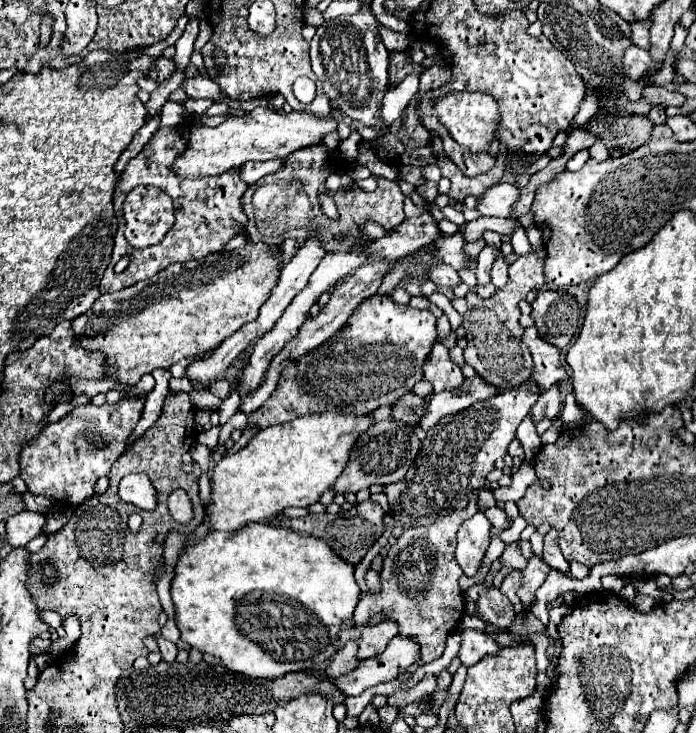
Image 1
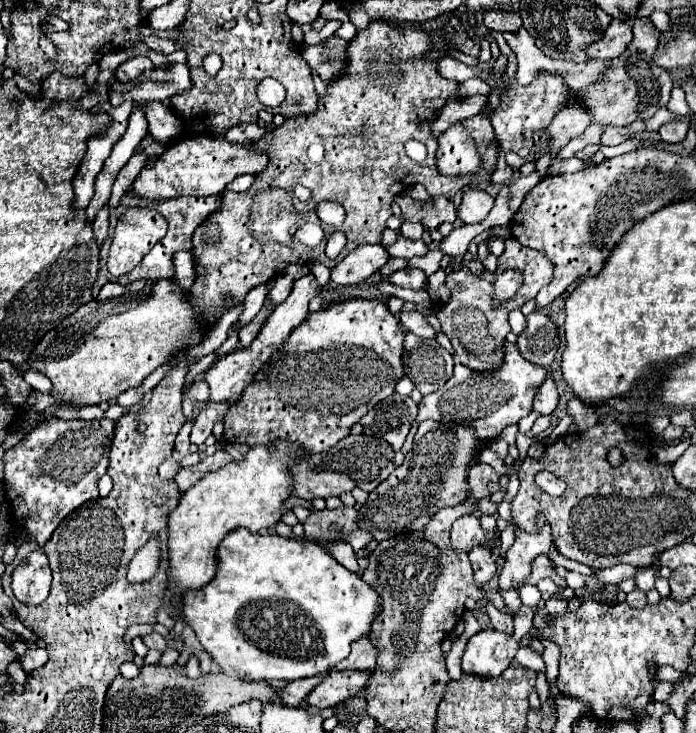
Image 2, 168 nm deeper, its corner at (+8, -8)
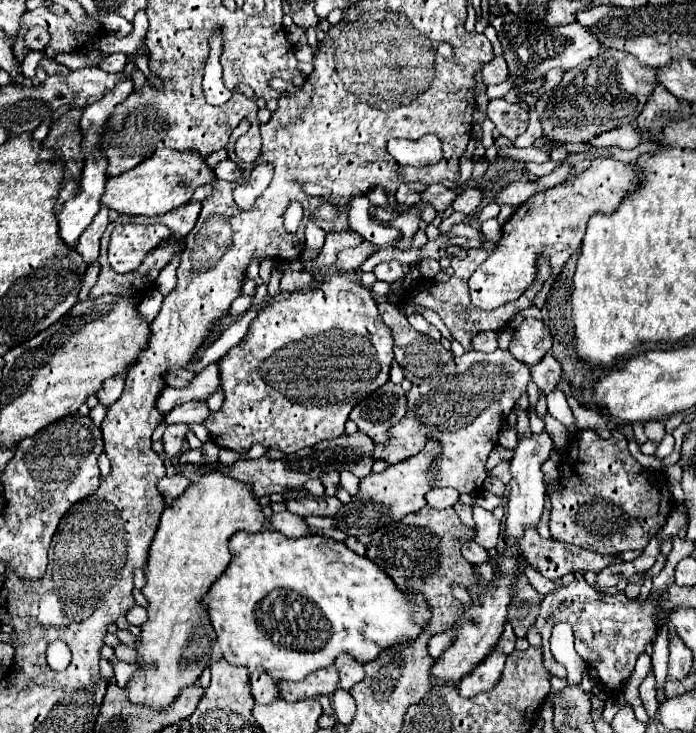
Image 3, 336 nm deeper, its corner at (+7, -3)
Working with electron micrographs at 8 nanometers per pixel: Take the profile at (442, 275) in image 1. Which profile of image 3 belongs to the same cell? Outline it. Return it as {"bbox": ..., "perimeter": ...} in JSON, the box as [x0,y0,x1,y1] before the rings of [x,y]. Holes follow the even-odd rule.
{"bbox":[374,260,404,282],"perimeter":[[[396,260],[392,262],[382,262],[374,268],[374,274],[378,280],[384,280],[384,282],[396,282],[400,278],[404,278],[404,266]]]}

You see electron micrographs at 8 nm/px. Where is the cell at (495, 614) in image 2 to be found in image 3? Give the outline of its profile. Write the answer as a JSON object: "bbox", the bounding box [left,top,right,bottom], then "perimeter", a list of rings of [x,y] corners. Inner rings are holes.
{"bbox":[498,624,516,656],"perimeter":[[[506,624],[504,626],[504,632],[500,636],[500,642],[498,642],[498,648],[508,656],[510,652],[514,652],[514,644],[516,644],[516,636],[514,636],[514,630]]]}

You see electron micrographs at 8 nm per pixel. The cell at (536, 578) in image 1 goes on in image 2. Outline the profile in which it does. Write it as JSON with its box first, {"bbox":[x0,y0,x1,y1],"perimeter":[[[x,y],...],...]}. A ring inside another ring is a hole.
{"bbox":[499,515,551,591],"perimeter":[[[539,515],[537,523],[537,533],[525,533],[521,529],[515,531],[515,543],[507,551],[505,565],[499,573],[499,589],[509,591],[515,589],[515,585],[523,585],[531,575],[531,561],[551,549],[551,527],[543,519],[543,515]]]}

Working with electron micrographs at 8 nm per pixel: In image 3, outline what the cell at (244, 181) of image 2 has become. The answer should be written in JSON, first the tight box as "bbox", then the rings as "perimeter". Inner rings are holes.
{"bbox":[214,158,244,182],"perimeter":[[[230,158],[218,162],[214,168],[214,174],[218,180],[230,180],[230,182],[240,182],[244,178],[244,172]]]}

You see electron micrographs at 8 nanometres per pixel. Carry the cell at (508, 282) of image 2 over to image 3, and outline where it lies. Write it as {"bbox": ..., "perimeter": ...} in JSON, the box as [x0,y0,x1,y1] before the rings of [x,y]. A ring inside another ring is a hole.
{"bbox":[468,156,636,310],"perimeter":[[[602,156],[592,160],[592,166],[570,184],[554,186],[532,196],[528,202],[518,206],[512,218],[502,226],[502,238],[498,244],[494,244],[488,260],[468,280],[470,302],[482,310],[494,310],[506,302],[520,298],[536,282],[538,258],[546,256],[550,260],[552,274],[534,298],[534,306],[542,308],[554,278],[560,274],[566,260],[578,252],[580,236],[584,234],[590,216],[596,212],[612,214],[620,206],[622,198],[634,188],[636,172],[632,166],[628,162],[618,162],[614,158]]]}

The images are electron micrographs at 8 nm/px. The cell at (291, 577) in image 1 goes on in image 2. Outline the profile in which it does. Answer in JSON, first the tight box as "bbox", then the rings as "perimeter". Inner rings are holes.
{"bbox":[183,527,381,681],"perimeter":[[[243,527],[231,531],[219,545],[219,571],[215,573],[215,579],[211,583],[207,583],[207,587],[203,587],[203,591],[191,591],[191,595],[187,595],[187,599],[183,599],[183,619],[195,631],[195,635],[197,635],[199,643],[205,647],[205,651],[213,657],[213,661],[225,673],[235,671],[235,675],[245,681],[275,681],[275,679],[295,681],[295,679],[311,677],[311,675],[321,675],[323,671],[333,669],[339,661],[343,661],[349,655],[349,645],[367,635],[371,621],[375,619],[379,609],[381,609],[379,595],[371,587],[367,587],[367,583],[363,583],[361,575],[347,571],[331,555],[327,555],[327,551],[323,551],[323,547],[319,547],[307,539],[283,539],[279,535],[269,535],[269,533],[259,535],[259,533],[251,533]]]}

